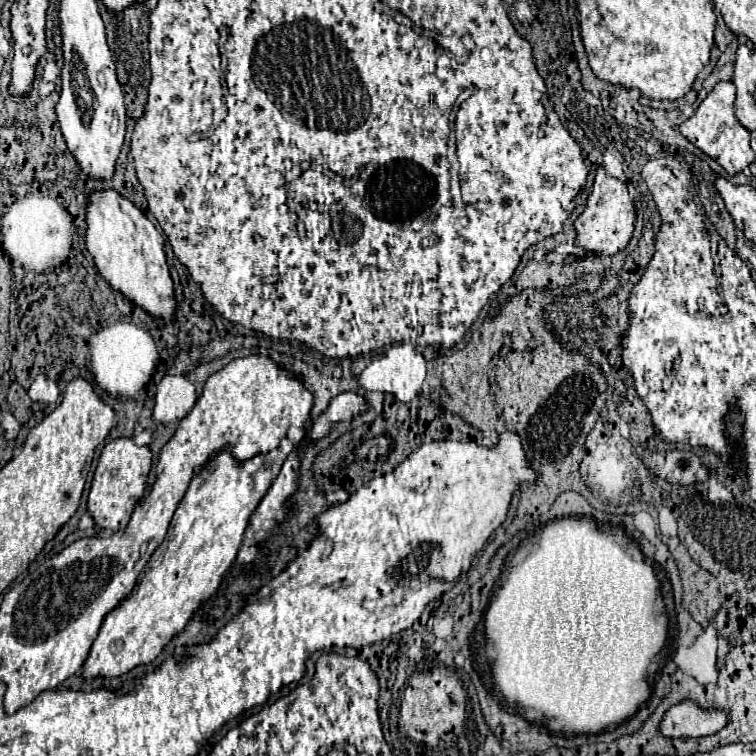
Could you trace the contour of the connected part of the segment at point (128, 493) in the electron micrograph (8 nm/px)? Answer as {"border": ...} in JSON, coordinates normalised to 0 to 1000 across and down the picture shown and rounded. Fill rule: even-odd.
{"border":[[[153,579],[138,590],[116,653],[116,675],[135,701],[153,704],[167,698],[180,667],[190,659],[190,651],[196,646],[198,619],[201,619],[198,593],[180,590],[175,579]]]}

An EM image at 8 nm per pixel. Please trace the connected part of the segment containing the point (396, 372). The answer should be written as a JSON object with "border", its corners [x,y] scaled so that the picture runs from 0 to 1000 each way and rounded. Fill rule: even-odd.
{"border":[[[545,455],[516,460],[508,474],[492,479],[474,500],[481,516],[516,519],[532,532],[553,524],[563,500],[563,474]]]}

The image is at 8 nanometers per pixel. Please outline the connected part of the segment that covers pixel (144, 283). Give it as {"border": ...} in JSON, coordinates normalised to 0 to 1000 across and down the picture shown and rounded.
{"border":[[[143,249],[116,257],[114,296],[114,328],[146,378],[161,386],[180,405],[190,407],[196,415],[228,421],[233,399],[220,336],[214,328],[214,312],[193,283],[159,254]]]}

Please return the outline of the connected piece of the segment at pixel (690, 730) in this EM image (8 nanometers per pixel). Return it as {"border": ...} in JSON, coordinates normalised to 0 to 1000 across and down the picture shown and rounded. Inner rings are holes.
{"border":[[[907,926],[881,939],[873,952],[873,971],[878,976],[929,976],[952,968],[963,952],[966,947],[960,939],[937,939],[918,926]]]}

